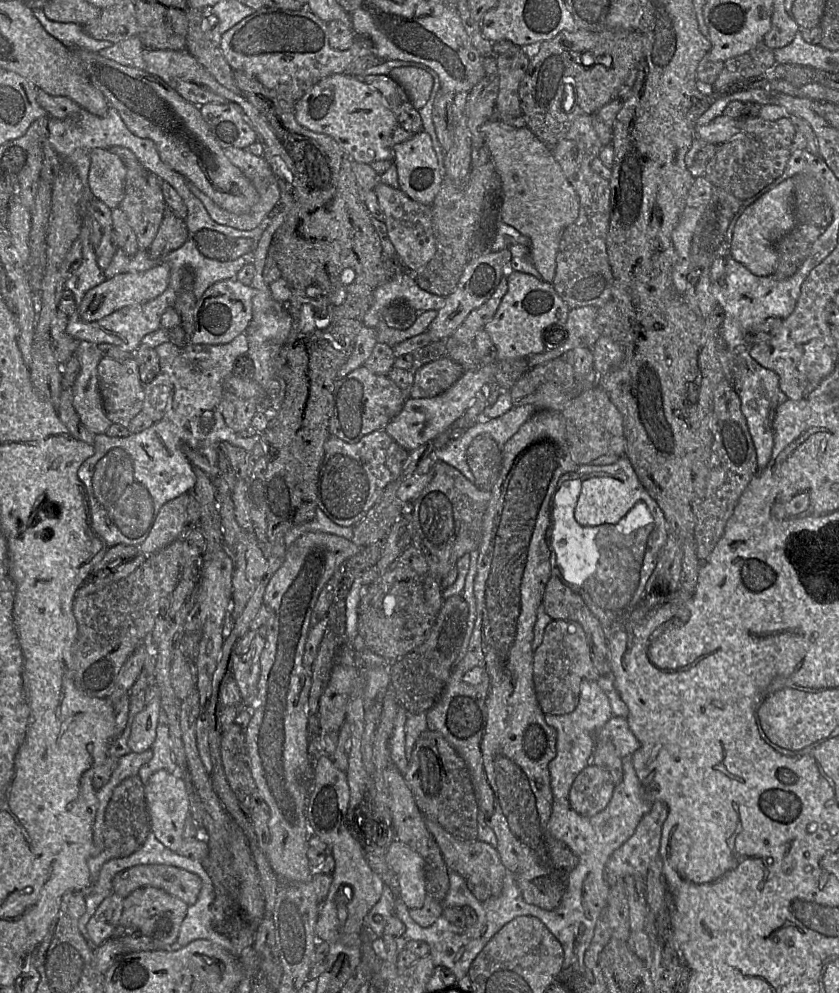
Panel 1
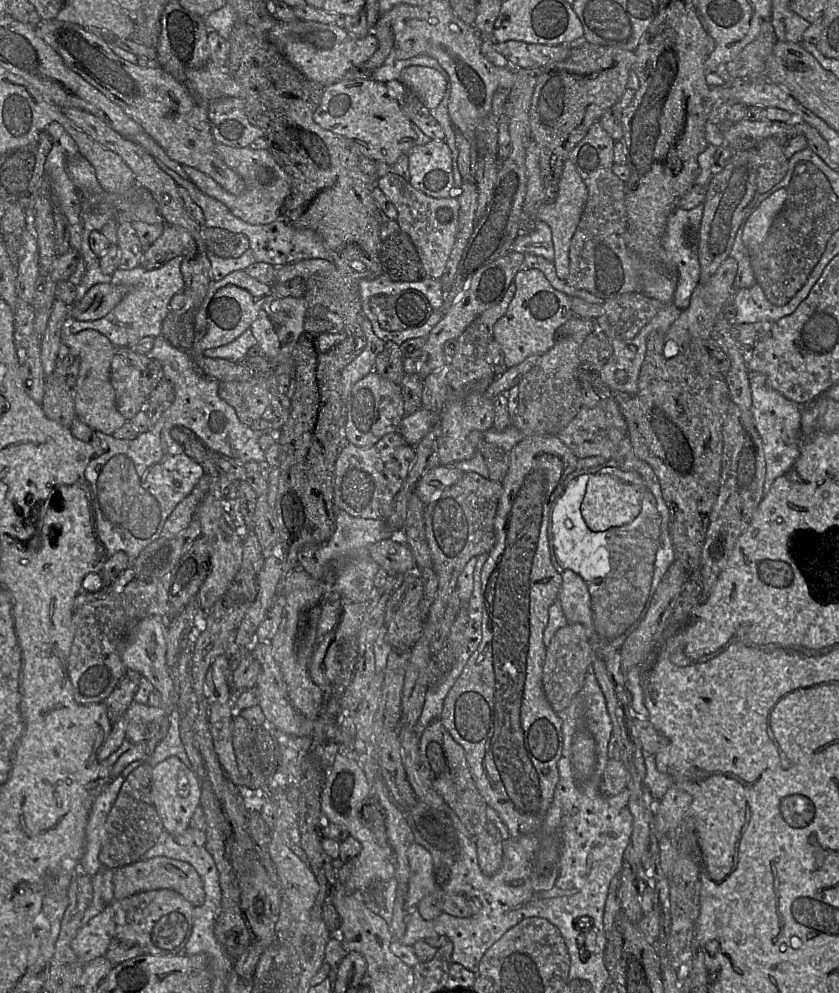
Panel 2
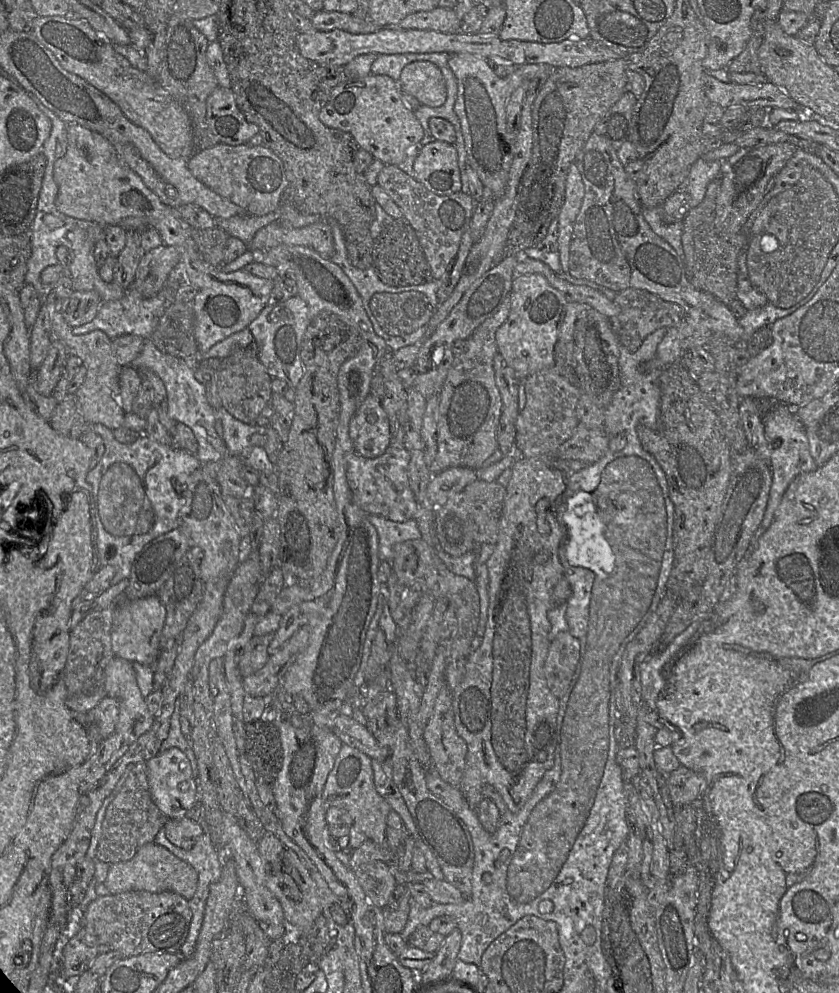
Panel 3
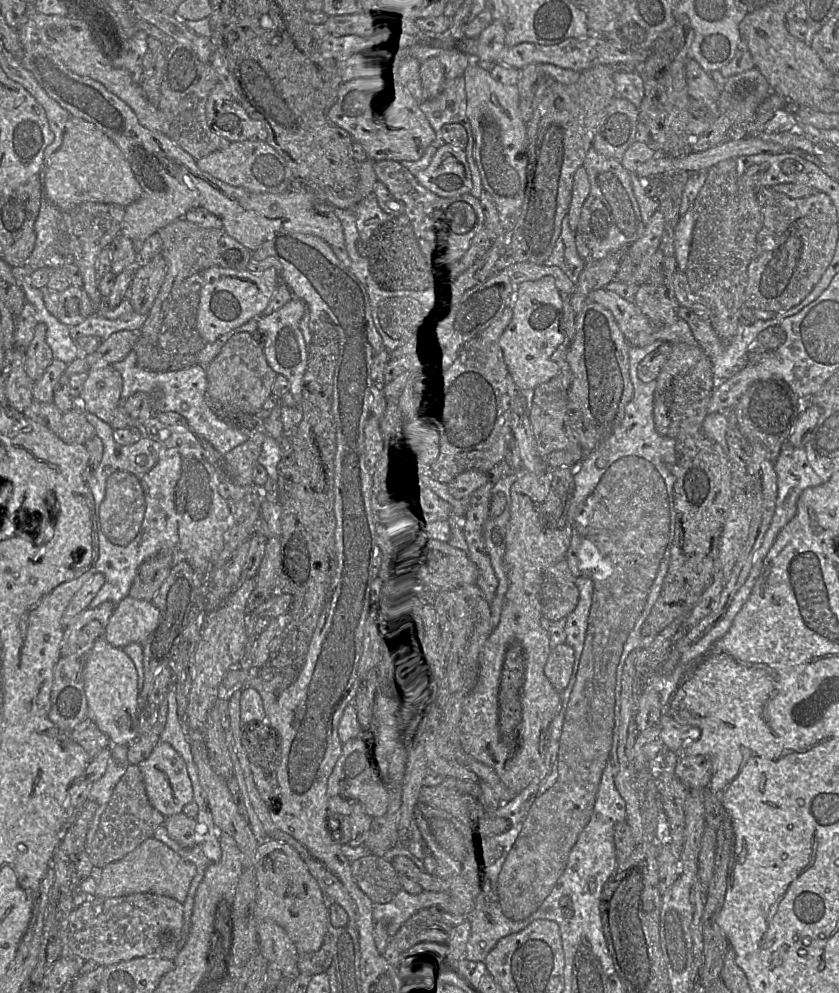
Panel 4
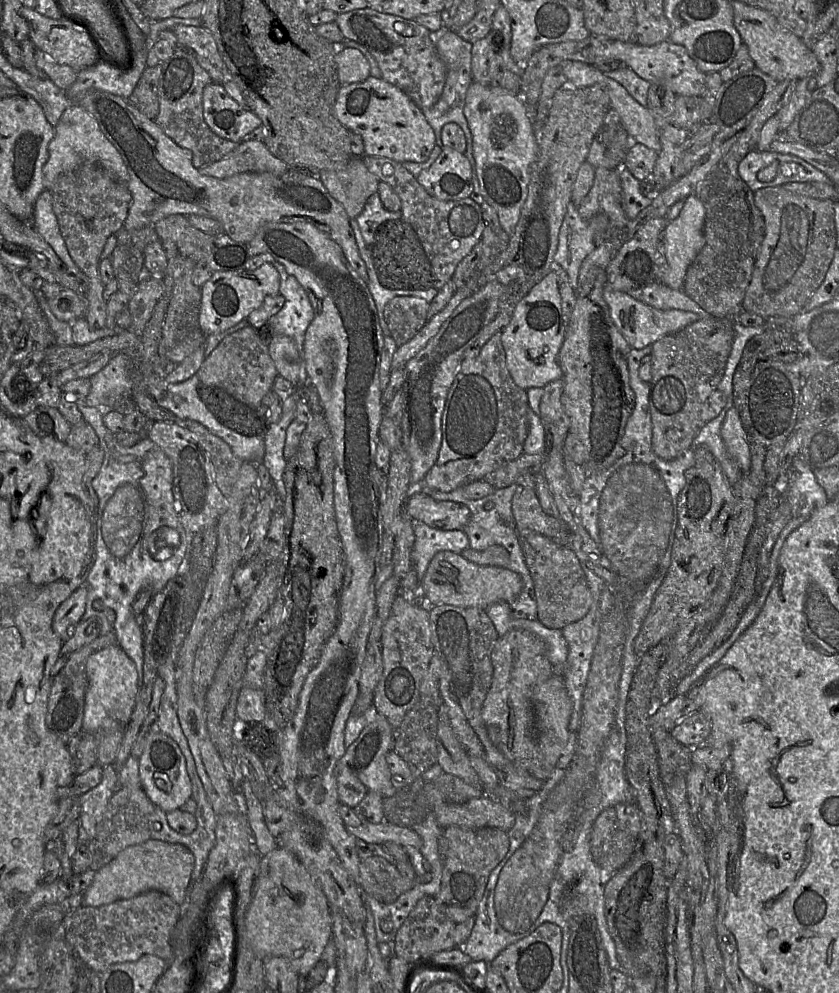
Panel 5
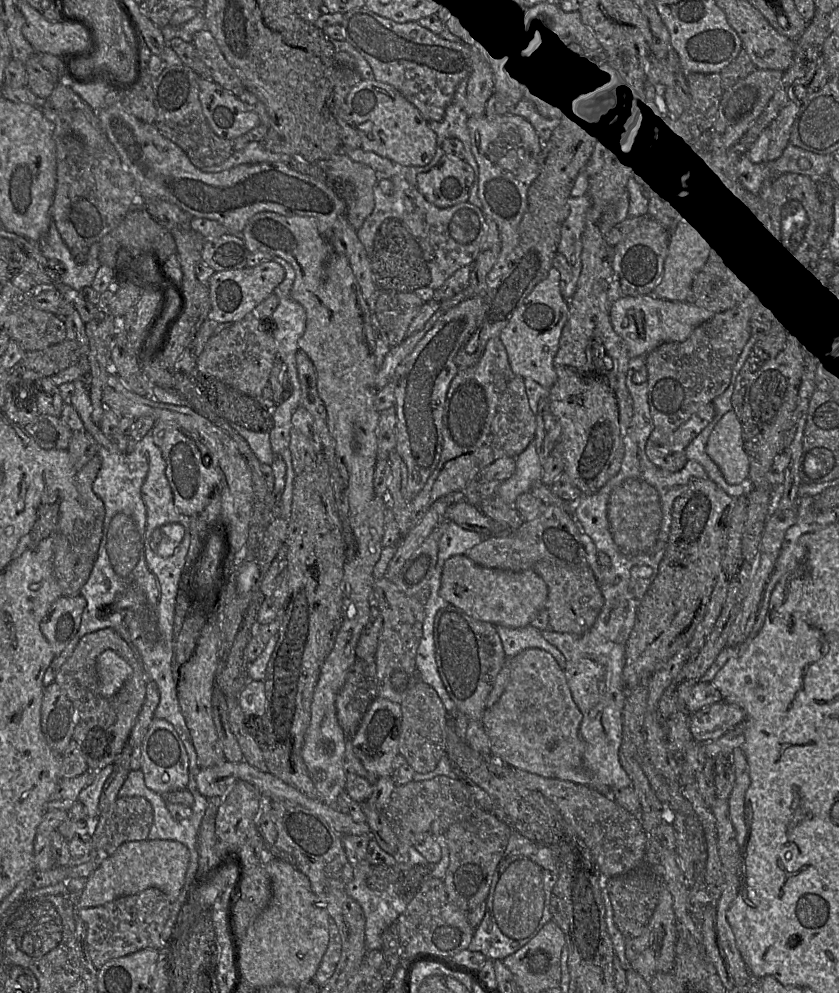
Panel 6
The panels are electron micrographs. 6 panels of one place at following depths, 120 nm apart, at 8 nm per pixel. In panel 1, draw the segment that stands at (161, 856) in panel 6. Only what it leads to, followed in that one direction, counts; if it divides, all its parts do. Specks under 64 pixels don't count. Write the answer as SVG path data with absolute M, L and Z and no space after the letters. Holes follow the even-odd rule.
M140 864L118 872L112 883L113 892L122 898L141 887L162 889L188 905L194 904L202 889L201 878L187 870L163 864Z

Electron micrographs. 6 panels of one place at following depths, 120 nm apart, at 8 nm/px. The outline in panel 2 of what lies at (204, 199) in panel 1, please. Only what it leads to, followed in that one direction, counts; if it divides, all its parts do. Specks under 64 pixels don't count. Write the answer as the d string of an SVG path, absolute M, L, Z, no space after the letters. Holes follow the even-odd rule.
M216 143L215 151L220 159L245 183L245 190L233 195L224 190L208 175L190 166L182 166L185 176L205 195L226 206L237 218L253 225L269 224L279 218L280 209L290 194L291 180L288 174L278 165L267 149L254 150L250 147L235 148Z

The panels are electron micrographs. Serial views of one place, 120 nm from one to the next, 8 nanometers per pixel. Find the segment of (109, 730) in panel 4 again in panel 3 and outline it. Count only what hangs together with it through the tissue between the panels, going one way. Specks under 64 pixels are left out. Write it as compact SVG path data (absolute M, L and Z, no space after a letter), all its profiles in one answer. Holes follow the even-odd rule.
M113 657L104 670L104 685L106 696L116 699L119 703L116 733L122 737L123 743L130 745L145 734L154 722L154 717L150 714L137 685L132 663L120 657Z

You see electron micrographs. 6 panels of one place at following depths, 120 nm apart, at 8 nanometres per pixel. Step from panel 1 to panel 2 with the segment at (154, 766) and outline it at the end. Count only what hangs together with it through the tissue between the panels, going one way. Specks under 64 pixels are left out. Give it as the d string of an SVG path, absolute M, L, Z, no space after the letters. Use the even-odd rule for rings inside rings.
M176 706L169 714L167 734L155 747L153 754L148 759L148 764L153 767L172 756L179 758L185 765L192 769L180 737L179 712Z

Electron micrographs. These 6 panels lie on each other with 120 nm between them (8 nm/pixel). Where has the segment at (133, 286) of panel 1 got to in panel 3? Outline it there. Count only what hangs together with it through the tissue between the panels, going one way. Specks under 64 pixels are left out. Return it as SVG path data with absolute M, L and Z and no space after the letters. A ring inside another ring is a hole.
M75 291L59 302L64 321L71 327L90 322L97 314L102 300L95 291Z

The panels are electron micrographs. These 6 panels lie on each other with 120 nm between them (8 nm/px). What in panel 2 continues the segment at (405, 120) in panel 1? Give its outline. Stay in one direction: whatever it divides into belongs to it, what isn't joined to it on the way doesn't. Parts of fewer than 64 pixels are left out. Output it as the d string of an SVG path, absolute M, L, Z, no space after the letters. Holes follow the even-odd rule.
M396 79L386 82L385 85L389 95L397 101L412 123L430 139L444 140L442 127L412 91Z

